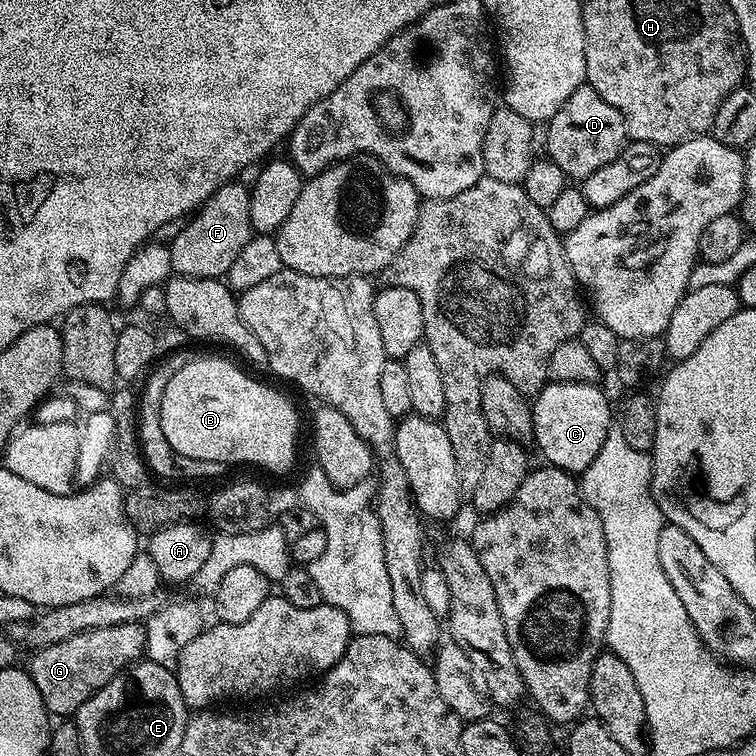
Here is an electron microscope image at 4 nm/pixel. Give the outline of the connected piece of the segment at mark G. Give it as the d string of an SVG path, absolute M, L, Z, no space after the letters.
M139 623L102 626L102 630L74 634L66 642L45 644L35 651L26 663L26 671L34 686L38 686L38 694L42 694L44 707L53 717L72 718L106 682L145 655L144 629Z

